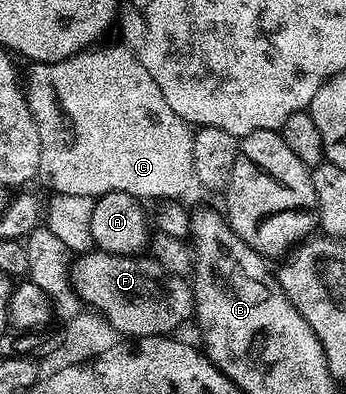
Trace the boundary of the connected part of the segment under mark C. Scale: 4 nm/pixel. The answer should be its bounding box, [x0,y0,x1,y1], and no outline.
[25,43,195,199]

